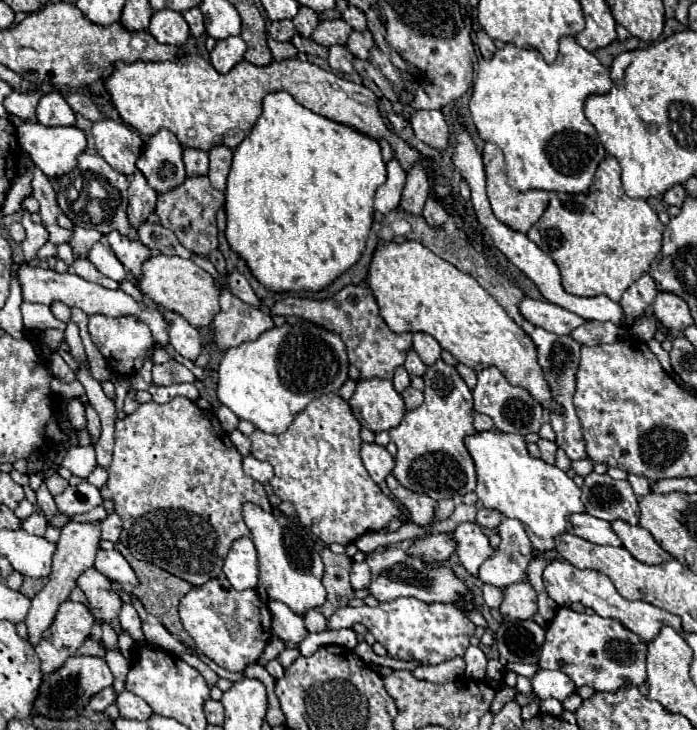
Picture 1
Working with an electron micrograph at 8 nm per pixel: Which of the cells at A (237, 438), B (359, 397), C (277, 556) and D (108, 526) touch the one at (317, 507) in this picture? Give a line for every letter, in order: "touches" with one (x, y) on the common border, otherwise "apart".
A: touches (251, 445)
B: touches (353, 414)
C: touches (310, 532)
D: apart

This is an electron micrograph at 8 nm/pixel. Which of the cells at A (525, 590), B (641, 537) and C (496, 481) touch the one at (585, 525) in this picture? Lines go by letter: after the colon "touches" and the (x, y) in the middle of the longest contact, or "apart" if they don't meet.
A: apart
B: touches (615, 533)
C: touches (570, 516)

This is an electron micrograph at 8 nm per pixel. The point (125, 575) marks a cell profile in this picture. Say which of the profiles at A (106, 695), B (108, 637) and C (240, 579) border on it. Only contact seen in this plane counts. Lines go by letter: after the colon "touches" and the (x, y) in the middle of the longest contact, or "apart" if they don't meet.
A: apart
B: apart
C: apart

